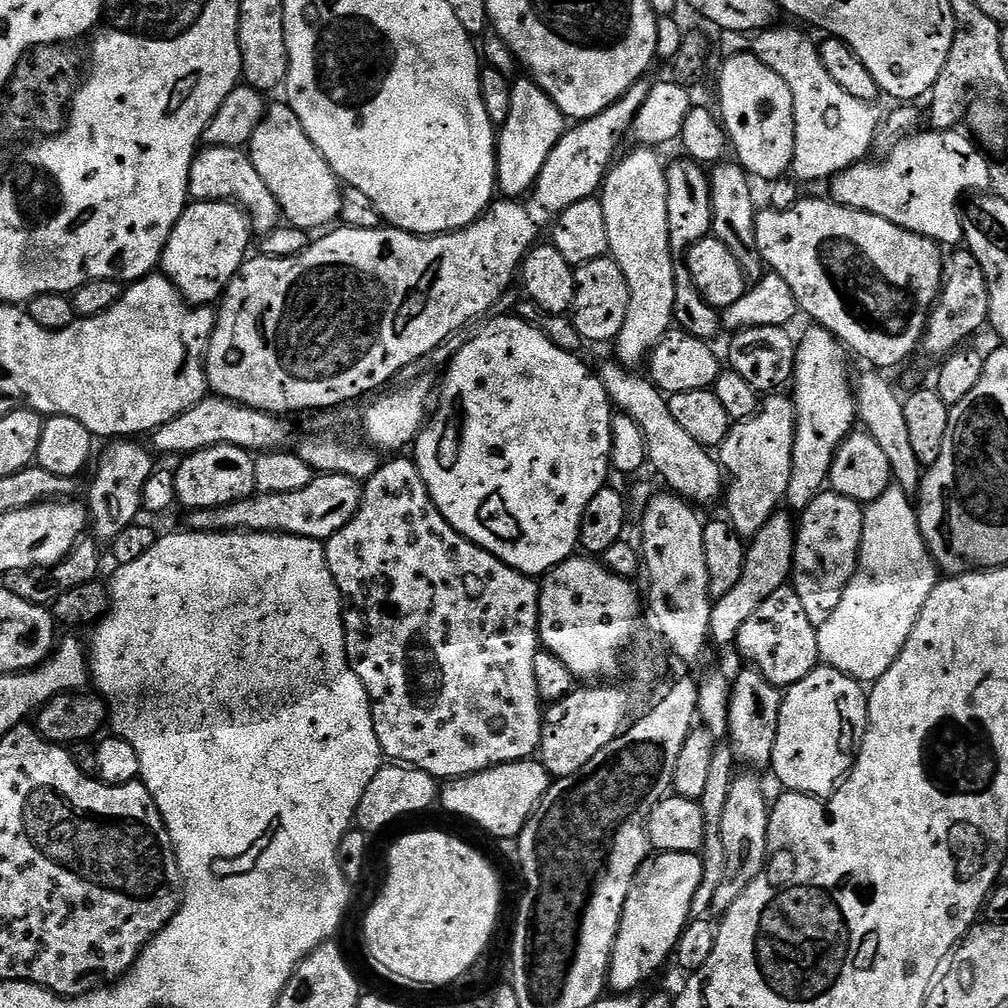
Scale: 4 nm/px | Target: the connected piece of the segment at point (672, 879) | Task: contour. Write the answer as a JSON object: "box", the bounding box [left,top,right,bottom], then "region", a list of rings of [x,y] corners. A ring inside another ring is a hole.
{"box":[608,852,703,993],"region":[[[656,852],[649,855],[648,859],[644,861],[644,865],[638,870],[636,875],[636,881],[632,883],[632,890],[626,900],[626,906],[622,910],[622,918],[620,919],[620,925],[618,926],[618,934],[614,938],[614,950],[612,951],[612,957],[610,958],[610,966],[608,967],[608,988],[613,993],[635,993],[639,984],[644,984],[664,963],[669,963],[670,957],[676,951],[676,943],[678,938],[682,934],[682,930],[688,925],[688,921],[692,916],[692,904],[694,902],[694,896],[698,891],[699,883],[702,882],[703,864],[699,855],[695,852]]]}

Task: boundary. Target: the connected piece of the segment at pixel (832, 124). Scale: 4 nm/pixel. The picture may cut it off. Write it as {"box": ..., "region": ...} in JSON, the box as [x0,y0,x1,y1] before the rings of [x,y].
{"box":[747,26,882,181],"region":[[[769,26],[755,34],[747,37],[747,51],[762,61],[778,78],[790,86],[790,94],[794,98],[794,158],[792,159],[791,175],[797,181],[822,180],[831,178],[839,172],[844,172],[850,166],[861,163],[864,156],[872,148],[876,140],[876,131],[882,128],[882,112],[880,116],[879,107],[876,104],[862,102],[862,98],[854,98],[846,94],[834,78],[830,78],[826,66],[822,66],[822,58],[817,41],[811,40],[804,32],[796,28],[776,28]]]}

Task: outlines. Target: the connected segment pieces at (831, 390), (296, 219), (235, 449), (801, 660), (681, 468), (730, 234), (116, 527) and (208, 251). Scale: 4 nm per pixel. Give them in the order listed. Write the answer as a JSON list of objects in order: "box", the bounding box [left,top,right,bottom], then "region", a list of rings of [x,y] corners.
[{"box":[786,326,857,513],"region":[[[812,326],[804,337],[799,337],[796,346],[796,371],[793,372],[790,381],[790,389],[792,388],[790,399],[796,408],[796,437],[793,446],[792,473],[786,497],[787,507],[793,513],[803,513],[804,509],[810,506],[812,499],[825,491],[828,471],[832,468],[832,459],[836,456],[838,446],[857,427],[856,393],[853,377],[848,377],[848,359],[850,356],[844,345],[822,327]]]},{"box":[246,102,342,230],"region":[[[280,102],[267,109],[264,121],[254,130],[246,151],[258,170],[258,178],[266,182],[266,190],[274,194],[283,219],[293,228],[313,230],[339,217],[342,206],[342,182],[322,158],[318,146],[310,142],[298,114],[288,103]]]},{"box":[174,444,257,510],"region":[[[219,444],[218,446],[203,448],[200,452],[190,452],[177,464],[180,465],[175,465],[174,468],[176,474],[176,499],[181,505],[185,504],[185,509],[195,510],[197,508],[226,506],[239,500],[245,500],[246,497],[257,491],[256,462],[253,453],[233,444]]]},{"box":[735,586,821,690],"region":[[[785,586],[774,590],[746,622],[736,635],[735,647],[751,662],[764,677],[781,690],[787,690],[793,684],[802,682],[821,663],[818,654],[816,627],[806,618],[806,610],[798,598],[795,588]]]},{"box":[598,358,726,505],"region":[[[609,358],[598,375],[606,390],[609,400],[619,411],[625,412],[642,430],[646,438],[648,464],[656,467],[656,472],[665,480],[667,487],[677,496],[683,496],[693,505],[708,504],[711,500],[718,501],[726,488],[726,473],[720,461],[709,449],[703,448],[678,422],[674,422],[674,414],[670,414],[668,396],[661,392],[647,375],[639,376],[639,371],[625,368],[615,359]]]},{"box":[708,162,766,282],"region":[[[721,162],[715,165],[708,177],[712,195],[711,235],[720,240],[726,246],[726,250],[730,250],[730,254],[734,254],[738,266],[742,266],[745,281],[755,282],[764,275],[766,265],[760,259],[758,250],[758,238],[756,237],[758,205],[756,205],[755,198],[752,197],[753,181],[738,162],[728,163]]]},{"box":[86,438,154,543],"region":[[[126,438],[111,441],[90,484],[86,507],[93,535],[101,543],[114,541],[120,532],[139,519],[138,514],[141,515],[141,488],[154,471],[154,463],[152,464],[151,451],[136,443],[138,442]]]},{"box":[158,200,252,306],"region":[[[222,200],[192,202],[178,218],[158,268],[189,304],[212,306],[223,297],[224,289],[243,266],[244,251],[252,239],[252,221],[239,204]]]}]

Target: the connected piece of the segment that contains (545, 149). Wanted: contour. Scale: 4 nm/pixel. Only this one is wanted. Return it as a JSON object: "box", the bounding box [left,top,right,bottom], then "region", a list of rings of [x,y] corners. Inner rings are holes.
{"box":[496,80,566,198],"region":[[[516,80],[510,94],[510,118],[499,129],[496,142],[496,183],[499,191],[508,198],[523,198],[531,192],[536,179],[550,158],[550,150],[564,136],[566,117],[562,110],[536,85],[535,80]]]}

